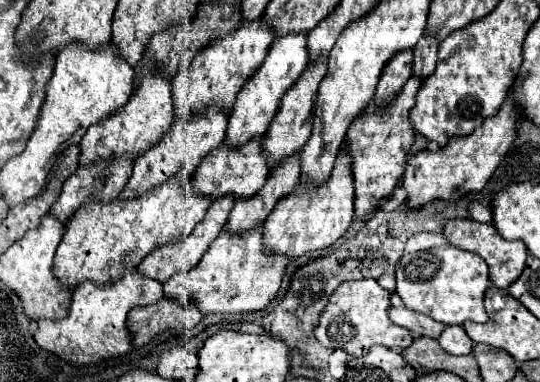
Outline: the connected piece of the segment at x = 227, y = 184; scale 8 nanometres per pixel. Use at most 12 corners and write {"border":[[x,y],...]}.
{"border":[[259,142],[211,150],[189,188],[249,198],[267,180]]}

